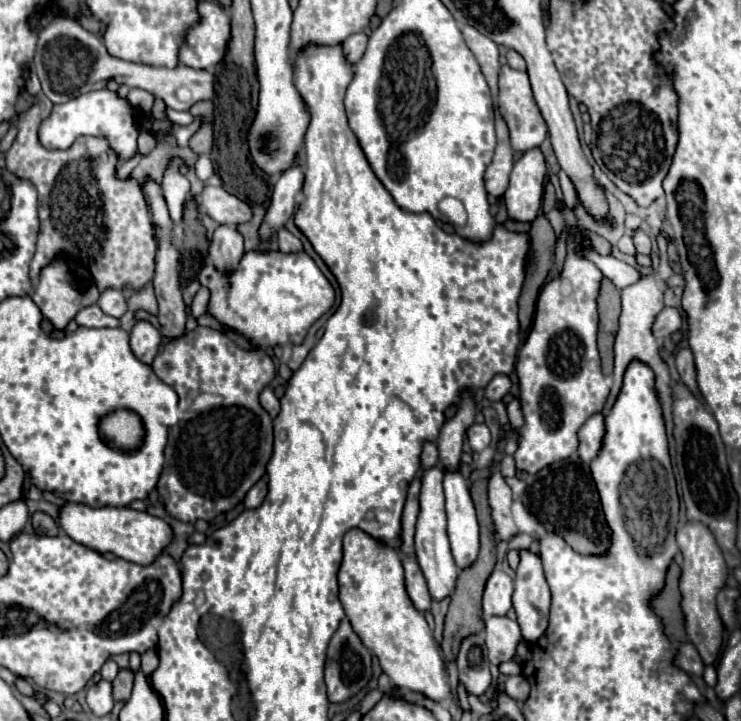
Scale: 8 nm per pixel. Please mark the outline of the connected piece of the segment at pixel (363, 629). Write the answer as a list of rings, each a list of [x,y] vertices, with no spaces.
[[[360,528],[344,534],[344,560],[338,572],[340,602],[346,618],[372,654],[376,654],[382,670],[400,690],[422,692],[430,700],[450,696],[448,674],[432,630],[426,618],[412,606],[404,586],[404,570],[398,550],[382,544]]]

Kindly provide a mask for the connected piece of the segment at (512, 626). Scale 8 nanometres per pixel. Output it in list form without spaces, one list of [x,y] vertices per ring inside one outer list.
[[[492,616],[486,620],[486,648],[492,664],[508,662],[514,658],[520,642],[520,628],[508,616]]]

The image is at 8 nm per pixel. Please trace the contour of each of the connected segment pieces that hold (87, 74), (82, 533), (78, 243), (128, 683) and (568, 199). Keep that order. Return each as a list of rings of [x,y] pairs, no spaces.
[[[56,16],[52,24],[48,24],[40,36],[34,56],[36,74],[42,82],[42,92],[54,102],[68,102],[70,98],[76,98],[84,92],[98,90],[100,80],[116,80],[118,84],[128,84],[130,88],[142,88],[148,90],[154,98],[160,98],[168,108],[174,110],[190,110],[192,104],[200,100],[212,100],[212,80],[214,76],[208,70],[196,70],[190,66],[176,66],[176,68],[152,68],[152,66],[136,66],[134,62],[124,62],[118,58],[112,58],[106,52],[106,46],[102,40],[88,30],[84,30],[76,20]]]
[[[64,504],[60,510],[60,528],[76,542],[104,554],[112,552],[128,562],[150,566],[162,552],[166,552],[166,546],[170,546],[170,540],[174,536],[170,524],[158,516],[152,516],[148,512],[138,512],[132,508],[90,508],[84,504]]]
[[[36,96],[36,102],[18,116],[18,134],[6,152],[6,168],[14,176],[32,182],[38,190],[40,236],[30,262],[30,278],[38,282],[44,266],[56,258],[72,256],[88,268],[100,292],[108,288],[124,290],[126,286],[138,292],[152,280],[156,252],[154,230],[128,230],[152,226],[140,184],[132,176],[124,180],[116,176],[120,158],[116,158],[106,138],[84,136],[70,150],[46,150],[38,142],[38,126],[50,110],[52,102],[46,96]]]
[[[120,670],[116,680],[112,682],[112,696],[116,702],[128,700],[134,686],[134,672],[132,670]]]
[[[564,170],[558,172],[558,178],[560,178],[560,186],[562,186],[562,194],[564,194],[564,202],[568,208],[574,208],[576,206],[576,190],[568,178],[568,174]]]

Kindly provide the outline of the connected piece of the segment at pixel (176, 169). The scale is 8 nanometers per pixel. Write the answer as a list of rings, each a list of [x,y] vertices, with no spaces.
[[[174,156],[172,162],[166,166],[164,178],[162,178],[162,192],[166,198],[168,210],[172,214],[172,220],[176,224],[180,224],[182,220],[182,206],[190,194],[190,182],[188,178],[184,178],[184,174],[180,174],[180,166],[182,166],[180,156]]]

